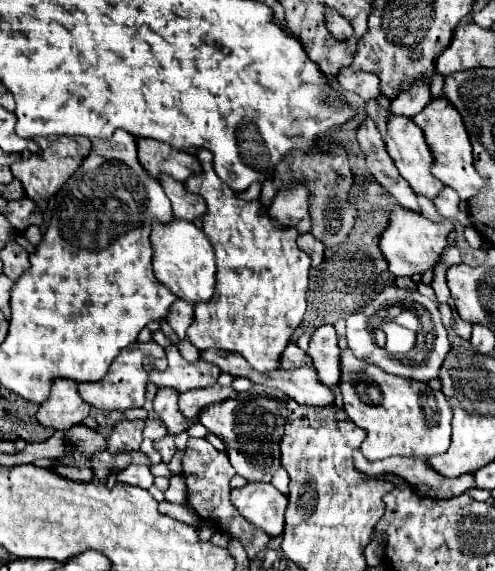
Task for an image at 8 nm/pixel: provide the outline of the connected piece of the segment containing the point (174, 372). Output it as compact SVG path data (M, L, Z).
M175 345L165 347L165 353L167 353L169 367L165 371L152 368L148 372L149 383L153 383L159 389L171 387L177 393L185 393L191 389L205 389L205 387L211 387L221 373L215 365L209 365L205 361L187 363Z

